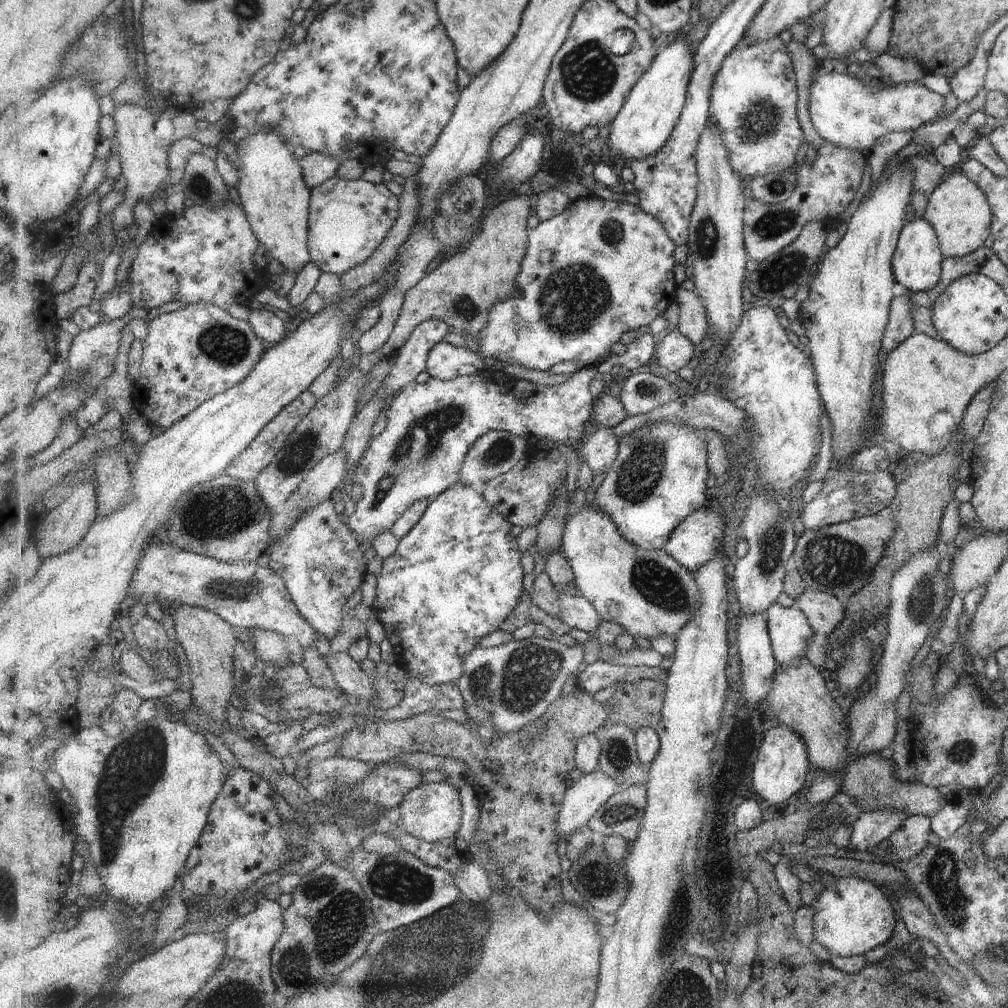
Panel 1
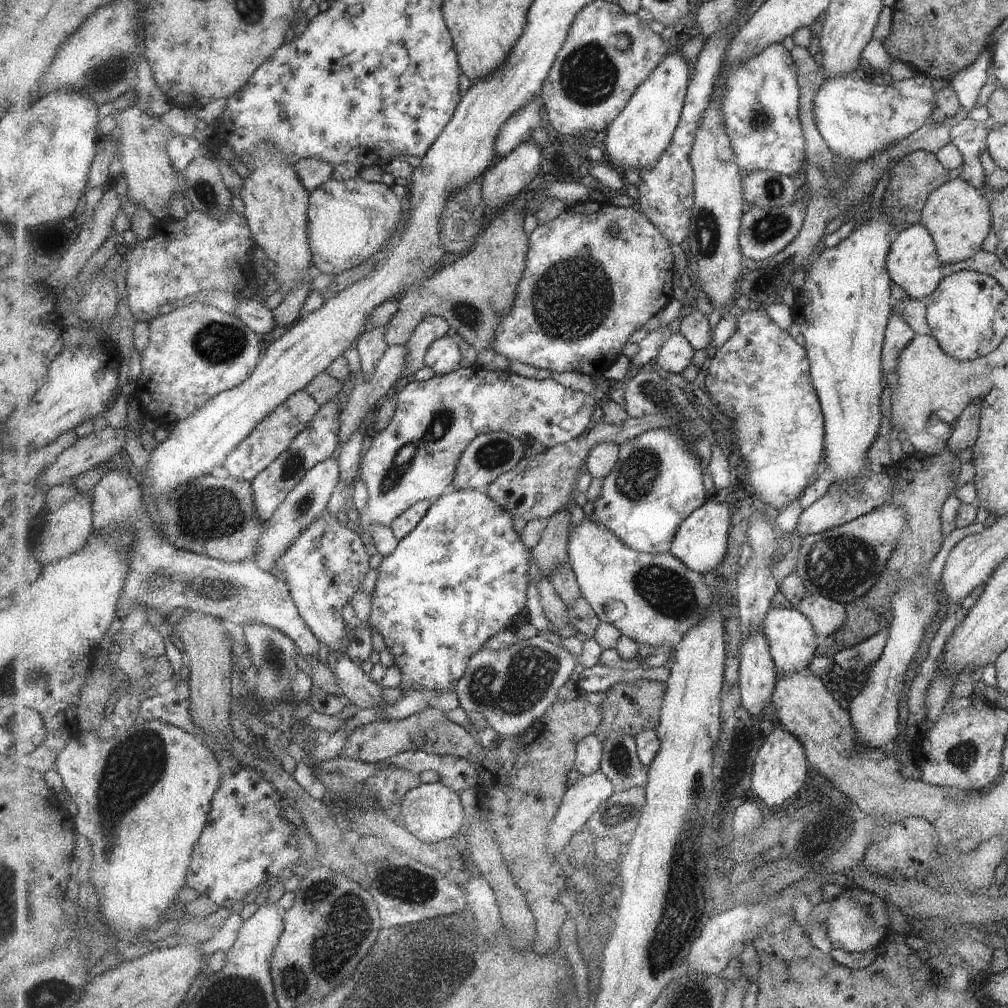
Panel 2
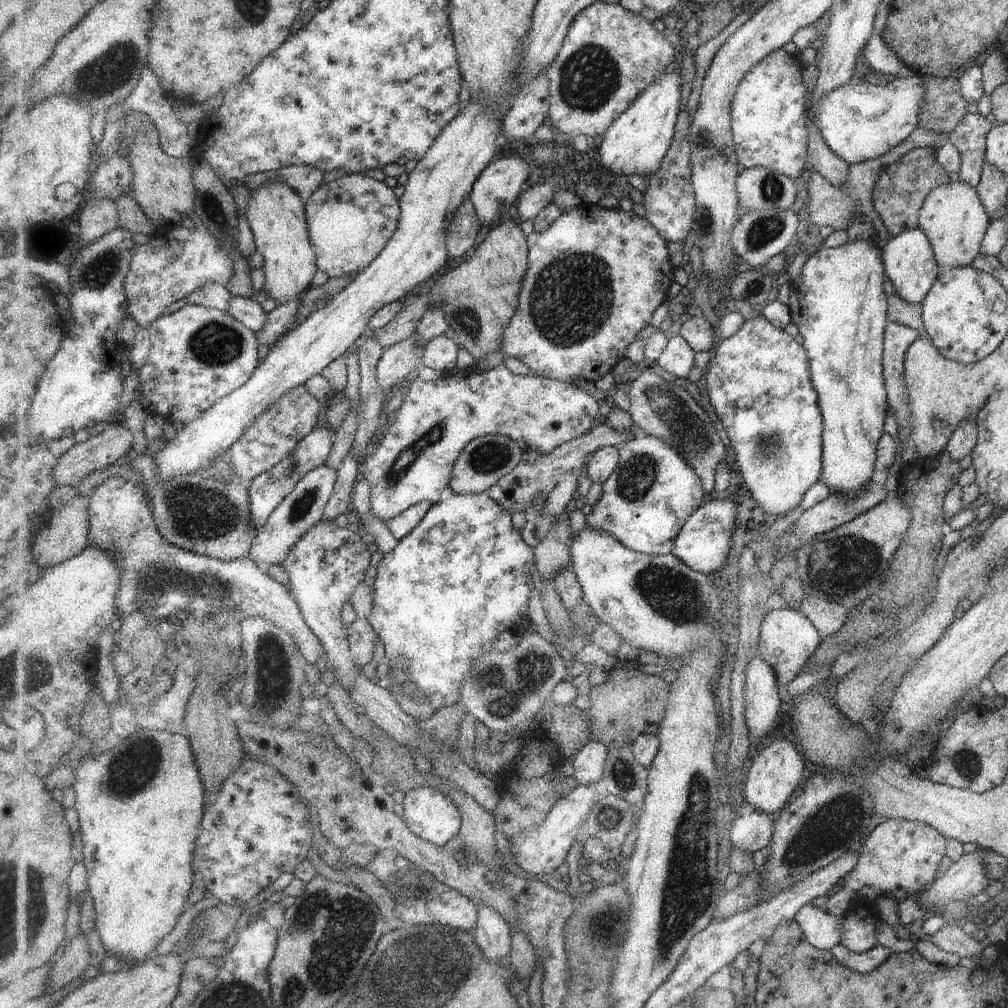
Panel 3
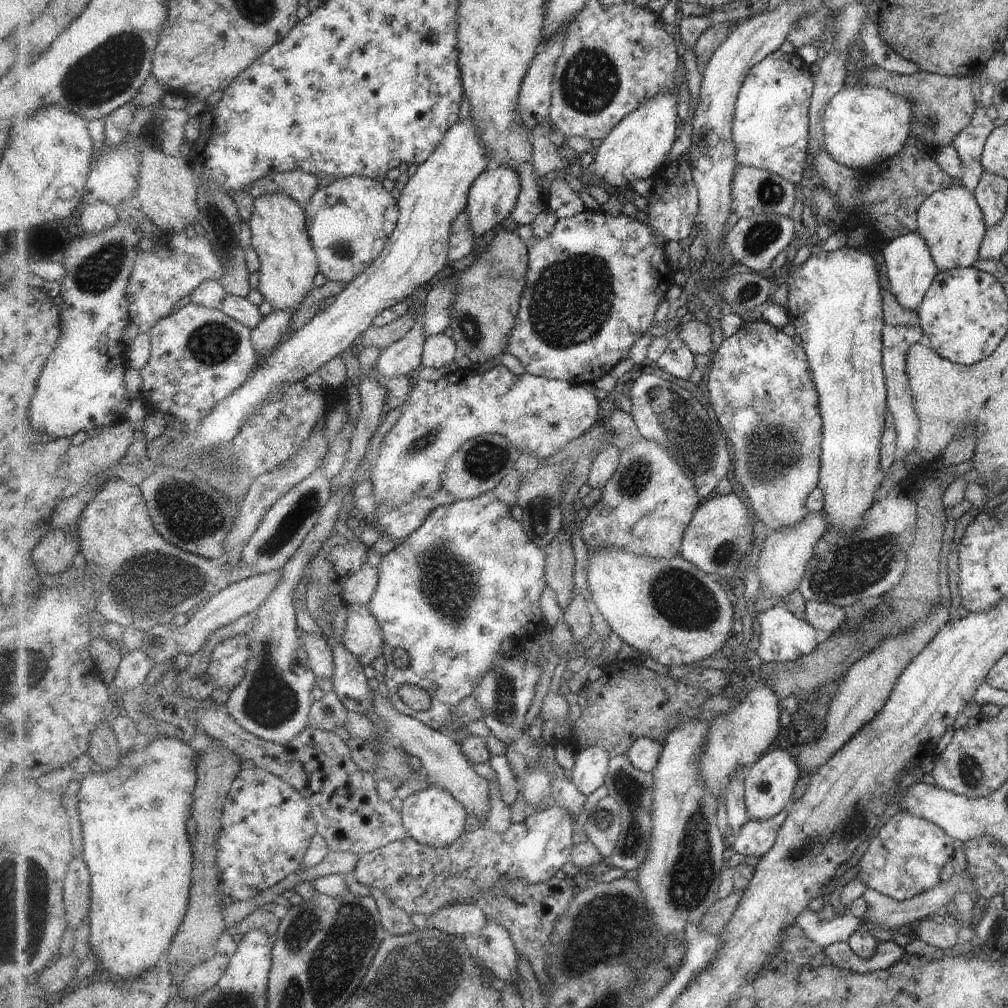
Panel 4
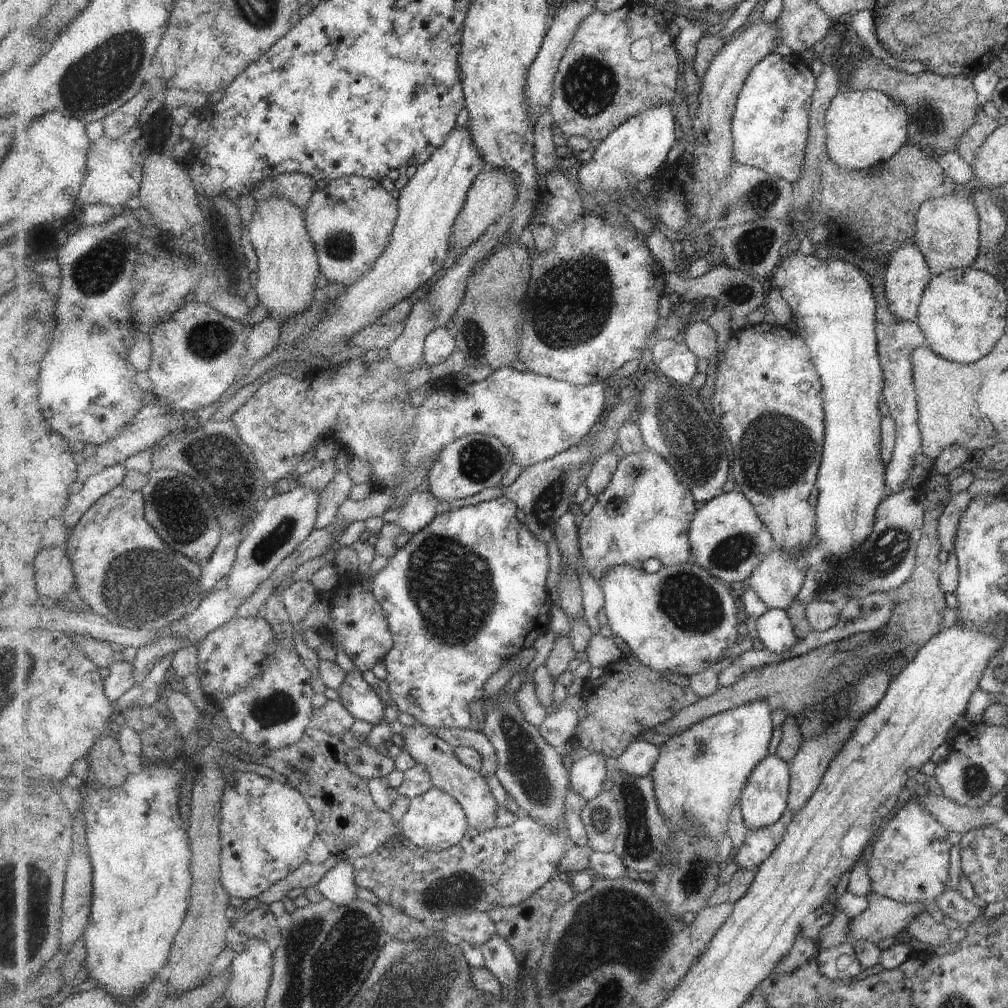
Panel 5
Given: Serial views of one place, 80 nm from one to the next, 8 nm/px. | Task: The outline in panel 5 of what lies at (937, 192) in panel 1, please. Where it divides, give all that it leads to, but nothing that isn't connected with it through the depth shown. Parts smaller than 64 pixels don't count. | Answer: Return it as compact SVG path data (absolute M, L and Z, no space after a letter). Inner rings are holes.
M951 192L925 200L917 210L915 234L912 237L929 272L934 276L950 269L974 267L979 252L979 222L974 201L966 192Z

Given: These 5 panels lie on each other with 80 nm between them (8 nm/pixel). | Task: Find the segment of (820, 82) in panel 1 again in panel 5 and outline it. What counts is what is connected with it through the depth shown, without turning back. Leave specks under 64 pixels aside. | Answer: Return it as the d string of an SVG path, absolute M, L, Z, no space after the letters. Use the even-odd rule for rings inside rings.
M842 89L824 111L825 154L843 170L863 171L889 160L907 141L906 110L880 91Z

